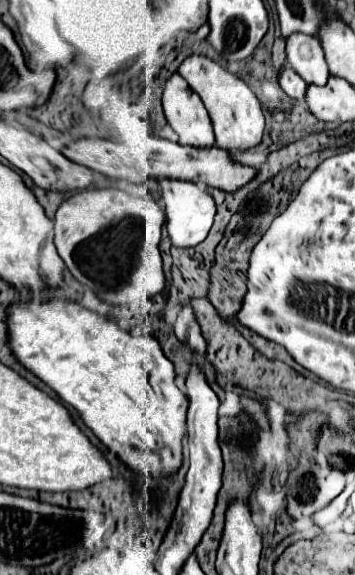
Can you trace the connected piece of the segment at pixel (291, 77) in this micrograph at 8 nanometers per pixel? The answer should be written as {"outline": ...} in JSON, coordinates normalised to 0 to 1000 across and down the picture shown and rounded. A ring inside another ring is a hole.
{"outline":[[[800,118],[783,143],[789,143],[794,157],[800,157],[817,170],[828,170],[828,174],[856,174],[856,170],[862,170],[862,150],[868,150],[868,146],[862,146],[823,118]]]}

